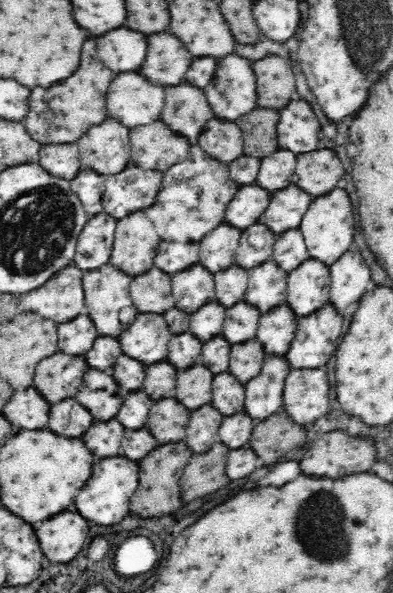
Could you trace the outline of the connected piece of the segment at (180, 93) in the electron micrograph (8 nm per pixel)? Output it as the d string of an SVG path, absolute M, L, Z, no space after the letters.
M190 84L168 88L162 120L180 136L198 142L207 124L215 118L204 92Z

